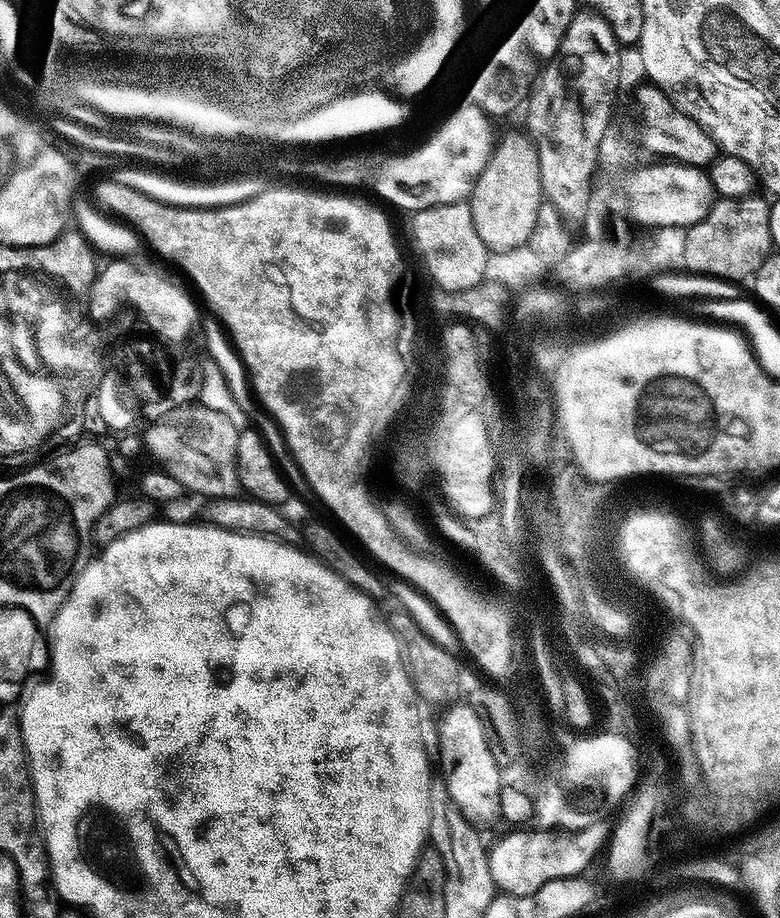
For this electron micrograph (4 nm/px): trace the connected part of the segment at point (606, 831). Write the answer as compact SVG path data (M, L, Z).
M603 819L596 820L586 828L579 829L569 840L551 840L544 832L532 832L527 836L524 830L514 830L495 845L488 853L490 874L497 889L510 896L530 895L546 882L554 879L570 879L584 874L596 855L601 855L610 836L610 828Z

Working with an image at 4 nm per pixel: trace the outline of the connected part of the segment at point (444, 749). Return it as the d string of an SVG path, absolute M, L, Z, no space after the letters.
M456 702L440 720L440 768L444 771L442 783L446 786L460 813L477 826L492 824L501 819L500 789L502 781L498 762L488 740L488 729L481 713L475 707Z

